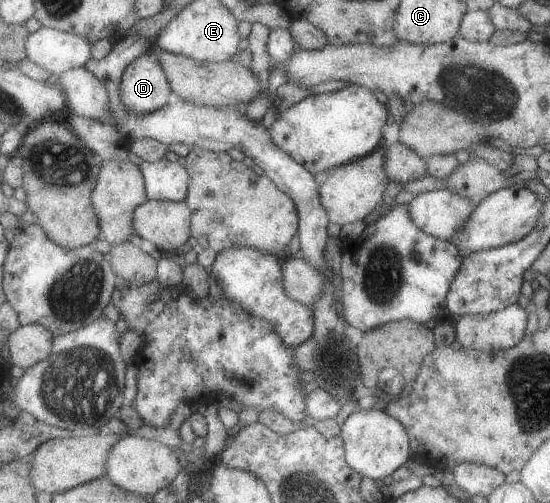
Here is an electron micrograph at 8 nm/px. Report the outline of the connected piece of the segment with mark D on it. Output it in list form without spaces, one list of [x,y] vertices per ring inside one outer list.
[[[156,49],[143,53],[127,67],[120,93],[124,104],[138,115],[160,111],[176,98]]]

